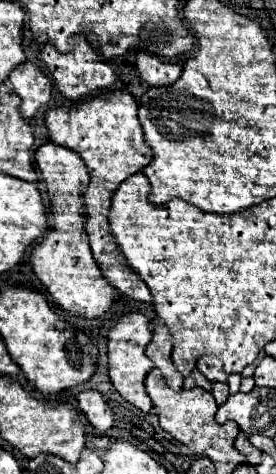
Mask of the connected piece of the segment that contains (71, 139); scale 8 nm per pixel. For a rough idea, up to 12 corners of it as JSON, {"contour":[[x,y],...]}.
{"contour":[[108,91],[47,110],[49,138],[89,168],[85,232],[105,280],[149,288],[115,246],[113,192],[151,160],[135,98]]}

